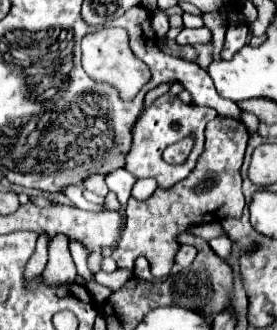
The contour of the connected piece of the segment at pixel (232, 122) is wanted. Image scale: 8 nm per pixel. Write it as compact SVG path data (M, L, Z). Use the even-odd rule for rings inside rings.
M216 116L206 126L206 150L200 156L196 168L190 176L170 190L156 190L148 200L140 202L130 198L126 206L126 230L116 250L104 250L106 256L112 256L118 268L134 268L138 256L146 256L152 266L152 276L162 278L170 272L174 264L174 254L180 248L176 236L186 232L192 224L208 224L222 222L232 216L238 218L244 210L244 194L242 194L242 178L240 166L244 158L244 150L248 144L248 130L244 122L236 118Z

